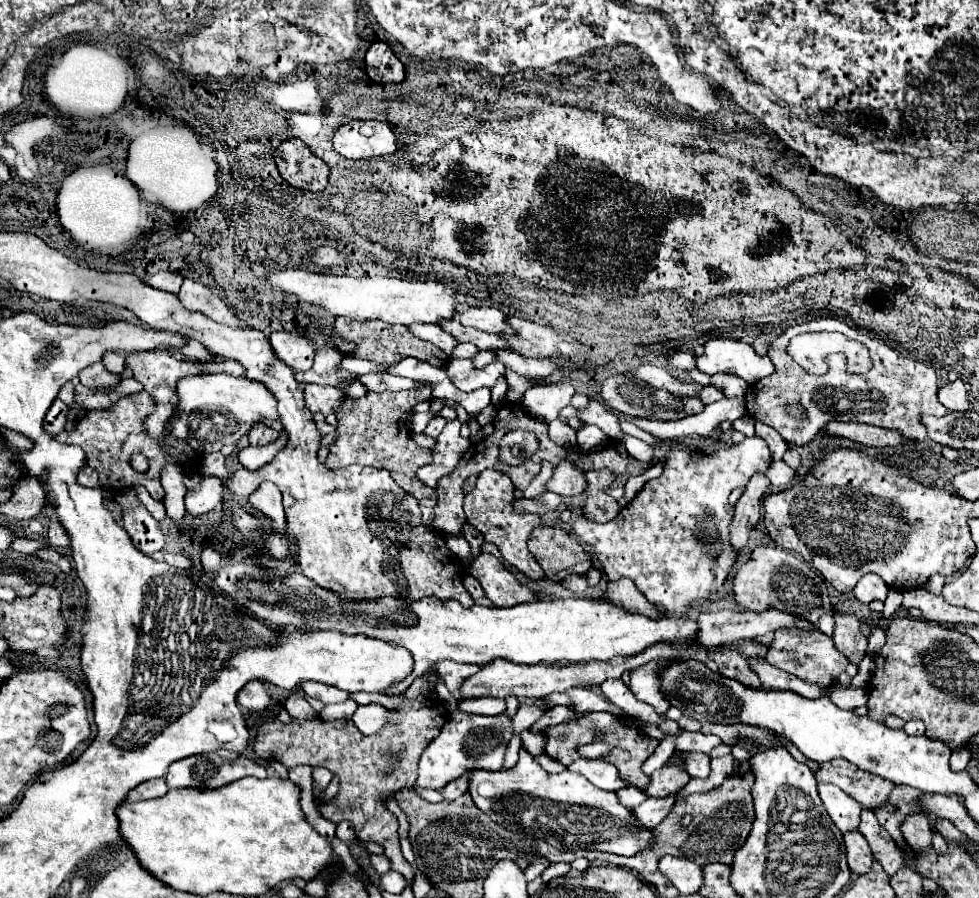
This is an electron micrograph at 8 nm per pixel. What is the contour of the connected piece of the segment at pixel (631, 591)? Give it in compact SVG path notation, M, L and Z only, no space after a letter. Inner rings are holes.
M622 578L622 580L610 580L608 582L608 590L604 594L606 600L612 600L614 604L622 604L632 612L638 614L650 614L650 616L658 616L660 612L656 610L654 604L650 604L634 586L634 582L630 578Z

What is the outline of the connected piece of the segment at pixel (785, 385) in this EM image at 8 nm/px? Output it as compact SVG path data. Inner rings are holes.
M832 316L802 322L802 324L796 324L788 330L784 330L780 336L776 336L770 342L768 356L774 362L776 372L758 380L754 386L748 388L748 392L746 392L748 414L752 418L768 422L768 426L772 426L786 442L796 444L796 446L804 446L814 436L818 436L820 430L830 420L842 420L842 422L852 420L852 422L882 426L882 428L900 432L902 438L908 438L912 442L922 442L926 438L926 428L918 420L920 414L934 414L934 416L946 414L946 408L936 398L938 384L936 384L934 368L930 368L922 362L916 362L912 358L904 358L900 352L894 352L894 348L886 346L882 340L856 332L848 324L844 324ZM816 330L836 330L836 332L844 332L848 336L854 336L854 338L866 342L870 348L872 368L866 374L828 372L824 376L816 376L816 374L806 372L802 366L798 366L786 354L786 346L790 342L790 338L794 338L796 334L816 332ZM786 402L800 402L806 410L806 418L796 420L796 418L788 416L784 410Z

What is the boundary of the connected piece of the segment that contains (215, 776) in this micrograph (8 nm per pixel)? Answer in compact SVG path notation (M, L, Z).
M208 752L178 760L178 764L170 764L166 772L166 784L172 788L212 790L246 776L266 778L267 770L262 764L244 756L238 756L234 762L230 762L220 758L216 752Z

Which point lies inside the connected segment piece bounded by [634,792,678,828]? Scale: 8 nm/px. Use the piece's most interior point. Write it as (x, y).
(650, 813)

